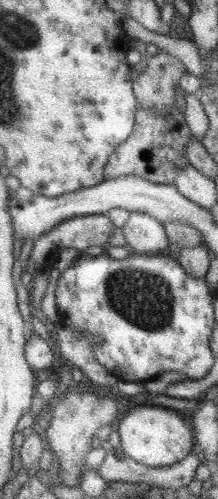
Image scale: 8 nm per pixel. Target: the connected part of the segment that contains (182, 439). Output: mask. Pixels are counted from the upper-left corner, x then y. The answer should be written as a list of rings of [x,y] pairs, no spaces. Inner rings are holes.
[[[136,406],[118,421],[121,449],[126,456],[152,468],[172,465],[188,453],[195,451],[193,430],[184,424],[182,417],[174,409],[157,406]]]

